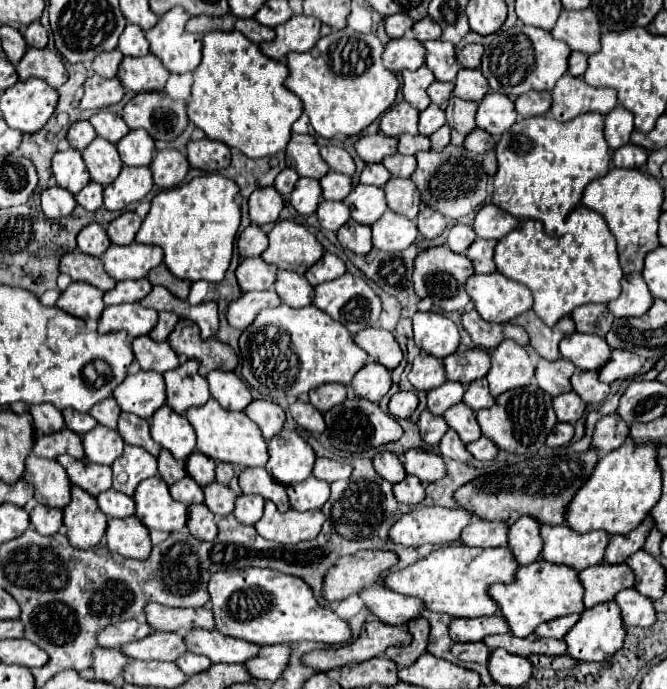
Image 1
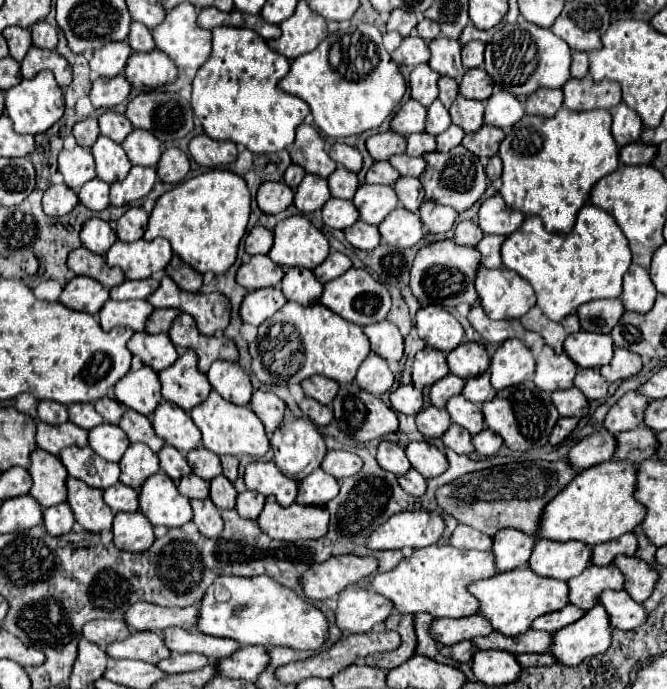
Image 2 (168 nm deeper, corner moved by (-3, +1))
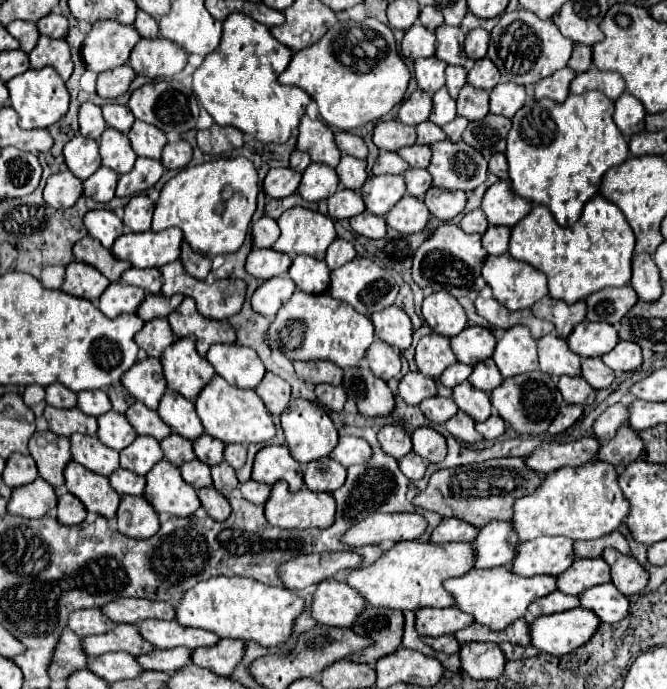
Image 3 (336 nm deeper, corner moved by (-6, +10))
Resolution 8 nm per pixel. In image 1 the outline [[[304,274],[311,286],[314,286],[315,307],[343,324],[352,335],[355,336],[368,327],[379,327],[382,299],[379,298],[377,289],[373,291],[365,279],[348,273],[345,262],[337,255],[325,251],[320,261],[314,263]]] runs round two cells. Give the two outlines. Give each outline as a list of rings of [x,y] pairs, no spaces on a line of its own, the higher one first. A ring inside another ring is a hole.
[[[325,251],[320,261],[314,263],[304,274],[311,286],[317,286],[326,281],[337,279],[337,277],[344,275],[345,272],[347,272],[345,262],[337,255]]]
[[[345,272],[344,275],[333,279],[333,281],[326,281],[325,283],[314,286],[313,304],[320,311],[324,311],[332,319],[343,324],[355,336],[359,331],[363,331],[363,329],[367,329],[368,327],[379,327],[382,299],[378,295],[377,289],[373,291],[367,285],[365,279]]]

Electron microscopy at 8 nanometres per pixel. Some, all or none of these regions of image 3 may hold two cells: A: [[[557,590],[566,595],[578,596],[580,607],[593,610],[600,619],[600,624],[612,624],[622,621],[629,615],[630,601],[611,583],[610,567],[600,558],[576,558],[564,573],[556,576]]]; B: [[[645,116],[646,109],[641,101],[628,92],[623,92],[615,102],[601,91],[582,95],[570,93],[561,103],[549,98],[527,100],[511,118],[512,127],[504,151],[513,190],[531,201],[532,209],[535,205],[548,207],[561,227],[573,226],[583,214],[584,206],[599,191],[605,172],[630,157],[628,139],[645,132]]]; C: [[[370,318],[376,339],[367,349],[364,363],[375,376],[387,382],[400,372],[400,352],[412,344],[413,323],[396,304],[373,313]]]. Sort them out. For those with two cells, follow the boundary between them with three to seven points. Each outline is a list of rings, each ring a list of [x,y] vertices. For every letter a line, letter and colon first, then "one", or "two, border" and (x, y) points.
A: two, border (610, 582), (589, 586), (577, 595)
B: two, border (614, 102), (612, 120), (627, 139)
C: two, border (376, 338), (384, 340), (399, 352)

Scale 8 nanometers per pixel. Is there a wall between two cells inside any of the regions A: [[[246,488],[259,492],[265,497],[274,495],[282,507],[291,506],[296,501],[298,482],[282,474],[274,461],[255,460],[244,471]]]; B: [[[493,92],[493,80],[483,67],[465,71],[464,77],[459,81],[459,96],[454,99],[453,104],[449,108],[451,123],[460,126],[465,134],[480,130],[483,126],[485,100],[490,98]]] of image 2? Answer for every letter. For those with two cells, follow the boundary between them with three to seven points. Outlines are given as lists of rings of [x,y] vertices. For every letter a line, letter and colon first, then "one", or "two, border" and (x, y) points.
A: one
B: two, border (459, 95), (472, 99), (484, 101)

